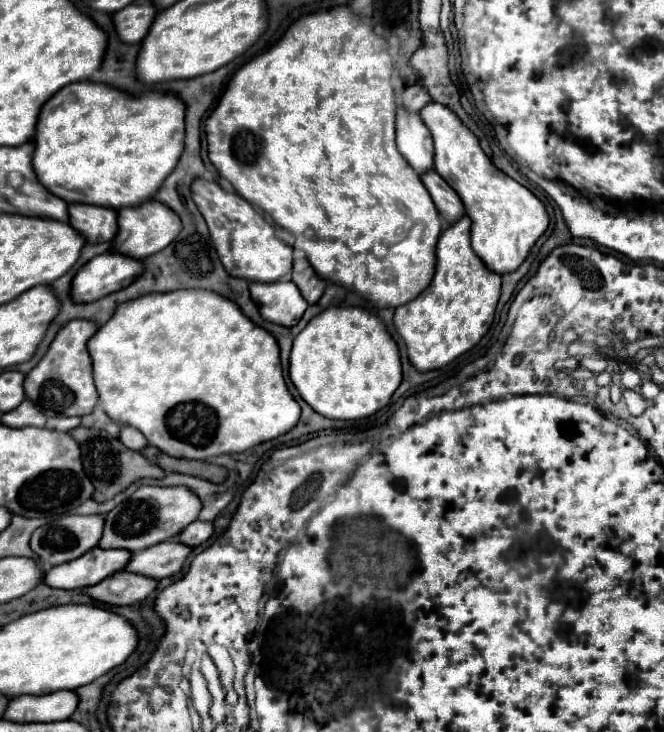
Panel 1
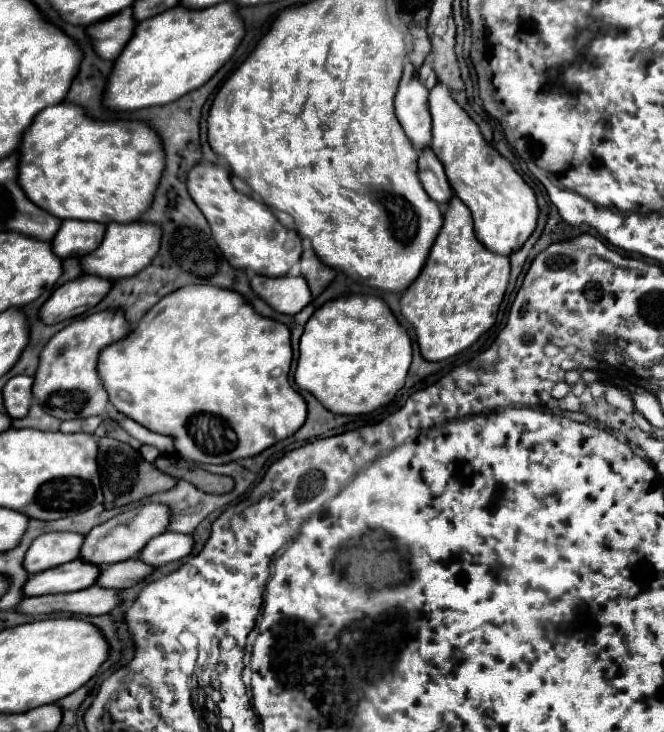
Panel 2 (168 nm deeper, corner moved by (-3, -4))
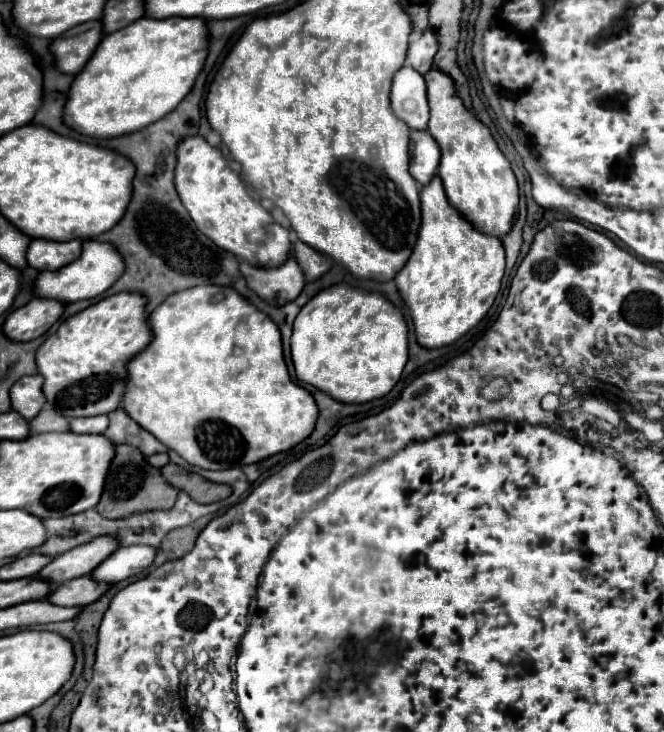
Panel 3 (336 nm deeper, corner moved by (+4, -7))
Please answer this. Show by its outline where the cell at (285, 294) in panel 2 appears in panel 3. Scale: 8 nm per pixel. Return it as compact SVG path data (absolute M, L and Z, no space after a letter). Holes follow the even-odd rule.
M290 252L288 260L276 268L256 268L242 260L240 272L248 286L274 306L292 302L304 288L304 274L296 262L294 252Z

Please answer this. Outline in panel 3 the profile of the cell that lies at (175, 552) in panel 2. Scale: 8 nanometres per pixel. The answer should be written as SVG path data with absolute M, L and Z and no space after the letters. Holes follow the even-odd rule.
M124 546L116 548L90 576L94 582L114 584L140 574L152 564L156 550L152 546Z

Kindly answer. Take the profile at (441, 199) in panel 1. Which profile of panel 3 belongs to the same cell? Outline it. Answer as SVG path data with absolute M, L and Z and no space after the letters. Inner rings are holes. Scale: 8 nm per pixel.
M426 130L410 132L410 174L426 186L438 168L440 150L436 140Z

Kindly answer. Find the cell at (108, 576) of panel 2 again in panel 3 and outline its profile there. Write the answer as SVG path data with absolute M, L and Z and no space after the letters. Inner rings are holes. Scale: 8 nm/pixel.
M84 576L84 578L72 580L72 582L66 582L64 586L56 586L56 588L52 586L46 600L56 604L56 606L78 606L78 608L82 608L82 606L96 602L108 588L110 588L110 584L94 582L90 576Z

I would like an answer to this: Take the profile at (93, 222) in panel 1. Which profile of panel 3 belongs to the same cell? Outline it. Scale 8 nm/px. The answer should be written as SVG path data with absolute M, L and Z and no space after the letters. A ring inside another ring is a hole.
M32 240L26 250L26 260L30 268L36 270L58 270L74 262L82 252L80 240L70 242L50 242L50 240Z

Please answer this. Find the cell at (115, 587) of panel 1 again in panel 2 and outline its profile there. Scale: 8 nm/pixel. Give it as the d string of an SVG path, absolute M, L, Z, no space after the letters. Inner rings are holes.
M93 585L83 591L63 593L63 595L43 595L43 597L25 597L19 603L23 613L81 613L81 615L103 615L111 613L123 603L121 591L107 591L107 587Z

